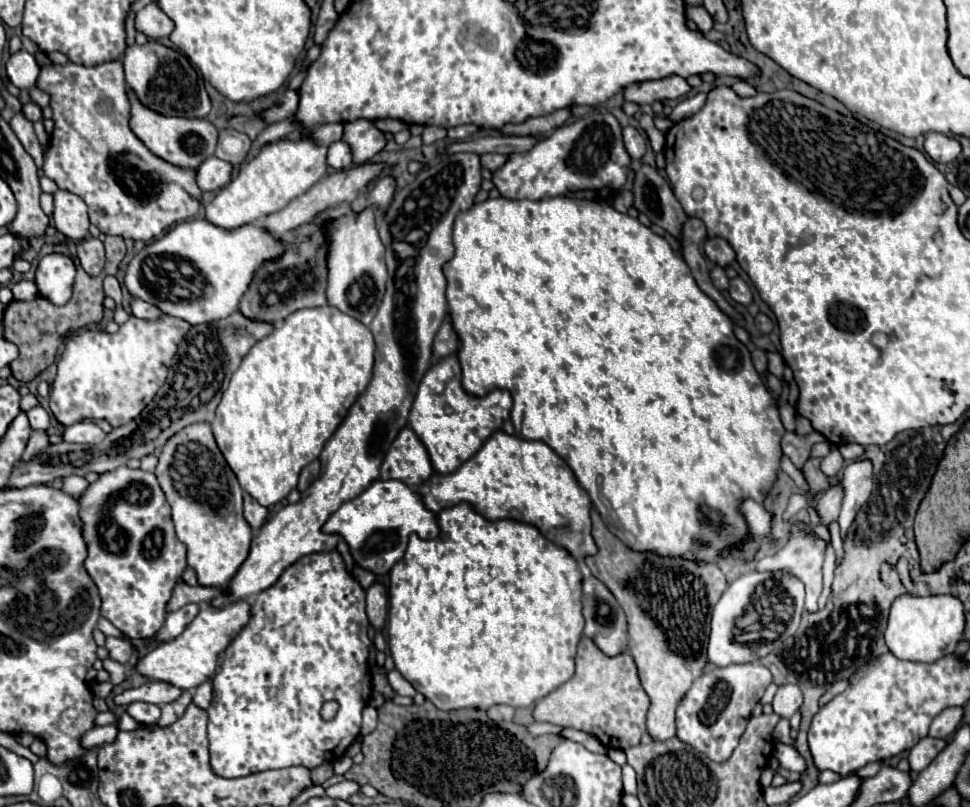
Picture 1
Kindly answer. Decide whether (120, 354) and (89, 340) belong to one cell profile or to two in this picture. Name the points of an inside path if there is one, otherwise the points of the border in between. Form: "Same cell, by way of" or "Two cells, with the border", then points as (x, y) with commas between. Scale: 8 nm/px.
Same cell, by way of (106, 366)

